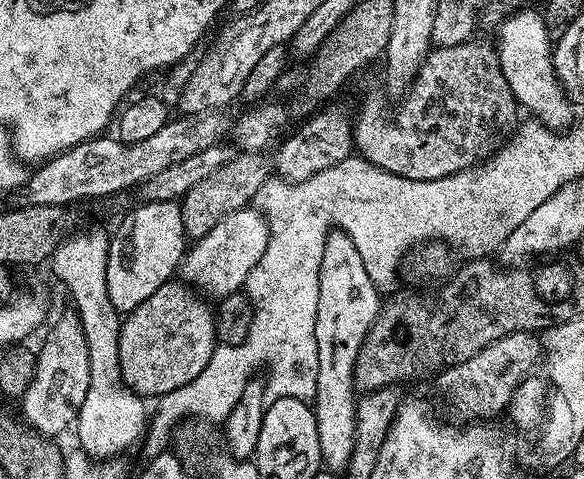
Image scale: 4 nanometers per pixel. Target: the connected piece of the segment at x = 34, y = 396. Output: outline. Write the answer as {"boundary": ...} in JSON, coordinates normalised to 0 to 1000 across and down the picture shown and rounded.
{"boundary":[[[132,660],[106,662],[92,678],[92,689],[79,704],[79,714],[62,729],[58,789],[34,829],[43,885],[60,896],[70,912],[104,914],[113,894],[125,889],[134,860],[151,825],[154,797],[154,735],[144,691]]]}

